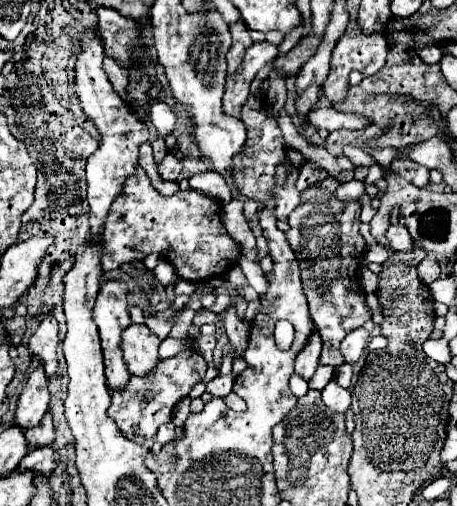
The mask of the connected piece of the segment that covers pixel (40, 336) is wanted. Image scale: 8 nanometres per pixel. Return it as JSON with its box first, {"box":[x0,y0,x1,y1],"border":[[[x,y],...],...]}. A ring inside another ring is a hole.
{"box":[29,314,59,376],"border":[[[45,314],[37,332],[29,340],[31,354],[41,358],[41,364],[45,366],[45,374],[53,376],[57,372],[57,338],[59,324],[53,314]]]}

